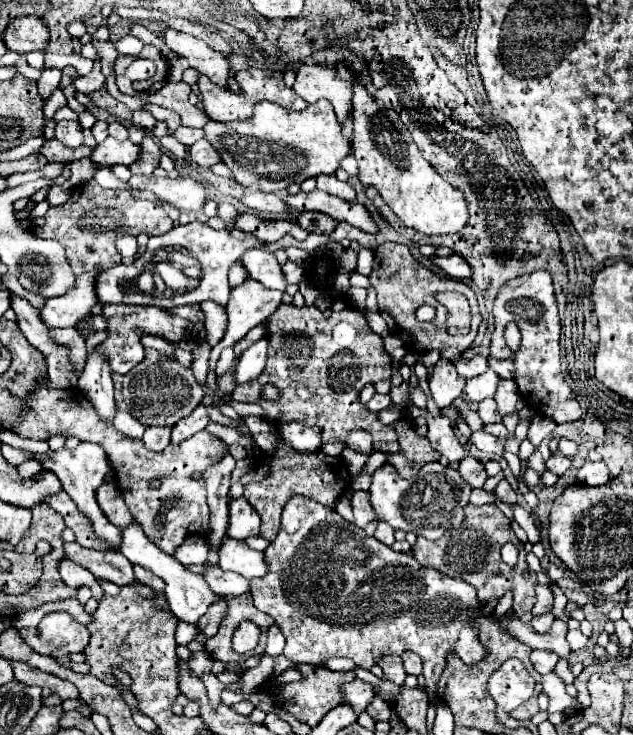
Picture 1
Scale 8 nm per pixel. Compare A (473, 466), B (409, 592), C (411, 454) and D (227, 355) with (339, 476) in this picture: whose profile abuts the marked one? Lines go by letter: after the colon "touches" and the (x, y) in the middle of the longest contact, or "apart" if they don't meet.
A: apart
B: touches (312, 500)
C: apart
D: apart

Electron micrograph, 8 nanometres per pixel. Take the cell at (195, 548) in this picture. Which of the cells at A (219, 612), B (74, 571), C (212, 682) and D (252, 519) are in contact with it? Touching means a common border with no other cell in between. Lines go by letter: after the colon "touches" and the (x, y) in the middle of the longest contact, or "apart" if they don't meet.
A: apart
B: apart
C: apart
D: apart

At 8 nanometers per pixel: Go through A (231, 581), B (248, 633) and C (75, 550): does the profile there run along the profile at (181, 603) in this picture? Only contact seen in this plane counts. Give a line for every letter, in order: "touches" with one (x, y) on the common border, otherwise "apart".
A: touches (209, 586)
B: apart
C: touches (124, 557)

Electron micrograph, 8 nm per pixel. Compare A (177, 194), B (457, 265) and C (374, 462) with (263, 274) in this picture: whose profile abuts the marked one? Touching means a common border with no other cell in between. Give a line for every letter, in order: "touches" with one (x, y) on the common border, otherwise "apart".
A: apart
B: apart
C: apart

